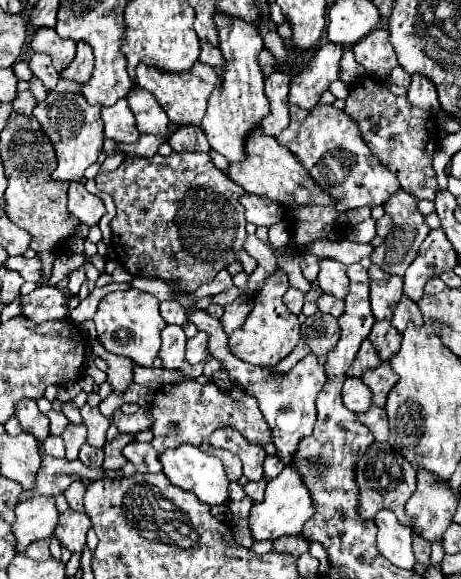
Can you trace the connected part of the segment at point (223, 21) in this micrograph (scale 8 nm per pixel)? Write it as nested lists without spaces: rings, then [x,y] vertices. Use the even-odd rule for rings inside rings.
[[[217,16],[217,30],[221,40],[221,52],[227,60],[223,68],[223,90],[213,92],[209,98],[209,106],[203,118],[203,132],[211,144],[211,148],[225,156],[229,162],[245,160],[245,140],[253,128],[261,126],[261,120],[269,114],[269,100],[265,96],[265,76],[259,66],[259,52],[263,48],[263,40],[257,28],[245,24],[237,18]]]

